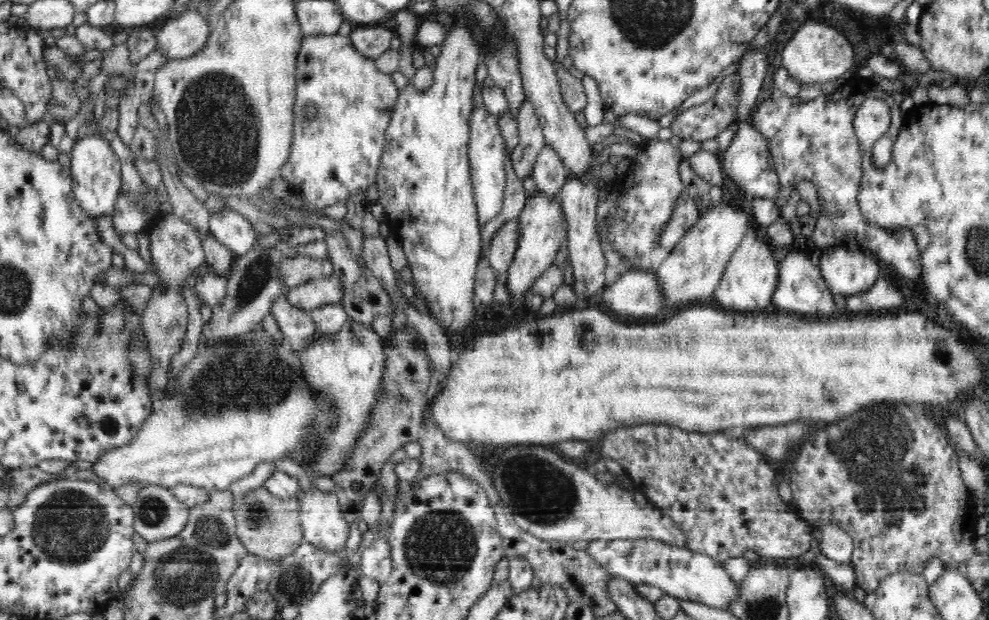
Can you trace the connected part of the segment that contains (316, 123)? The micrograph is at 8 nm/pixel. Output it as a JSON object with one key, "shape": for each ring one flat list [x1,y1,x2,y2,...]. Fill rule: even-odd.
{"shape":[[339,33,333,35,316,35,305,36,300,44,300,50,298,50,298,60,296,60,296,101,294,106,294,143,290,150,290,159,286,162,285,166,282,166,278,179,285,179,288,181,288,185,293,189,291,192,303,194,312,208,319,210,326,206,330,206,335,202,345,202,350,197,353,197,357,192,366,192,367,188,377,183,378,168,380,168,380,162,382,160,382,151,386,146,386,128,389,127,392,115,394,115,394,106,396,106,396,100,398,100,398,88,394,85,391,75,378,70,375,60,370,59,362,54,358,53,358,50,354,48,352,39,349,36,342,36],[313,105,318,109,316,118,314,120,307,120,305,118,306,107]]}

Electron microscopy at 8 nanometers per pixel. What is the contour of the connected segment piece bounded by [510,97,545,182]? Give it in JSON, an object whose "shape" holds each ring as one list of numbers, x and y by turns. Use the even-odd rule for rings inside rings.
{"shape":[[528,97,522,102,516,121,520,131,520,142,512,150,510,158,514,166,515,174,524,182,527,177,532,176,536,158,540,150,545,146,545,137,538,115,533,110,534,106]]}

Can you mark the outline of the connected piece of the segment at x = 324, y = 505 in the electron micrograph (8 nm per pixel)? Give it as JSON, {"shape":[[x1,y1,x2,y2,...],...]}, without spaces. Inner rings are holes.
{"shape":[[314,487,306,492,300,489,296,498,301,504,298,516,304,541,332,553,345,547,350,525,345,521,336,493]]}

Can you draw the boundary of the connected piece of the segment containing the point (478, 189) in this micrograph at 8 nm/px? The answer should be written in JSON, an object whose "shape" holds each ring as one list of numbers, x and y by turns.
{"shape":[[484,105,474,108,470,118,469,164,473,195,481,227,499,215,506,186,506,142,498,126,498,116,490,114]]}

